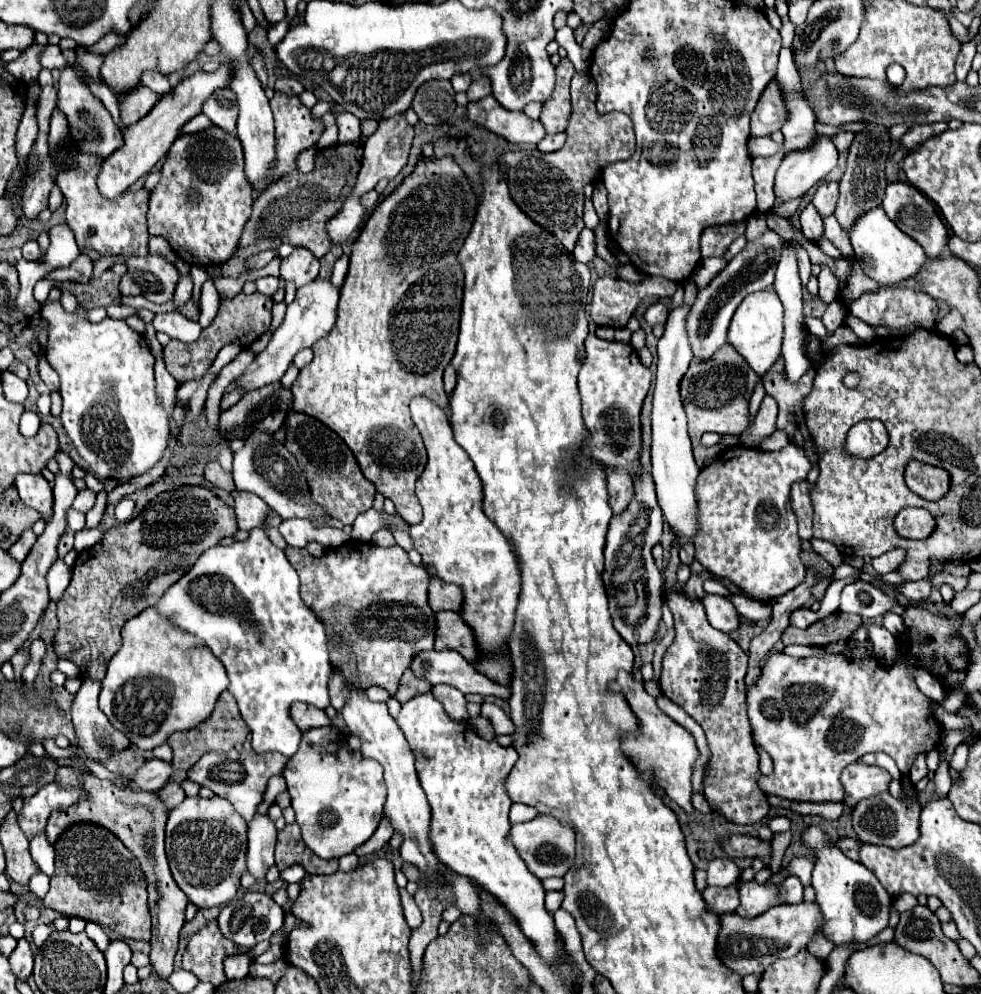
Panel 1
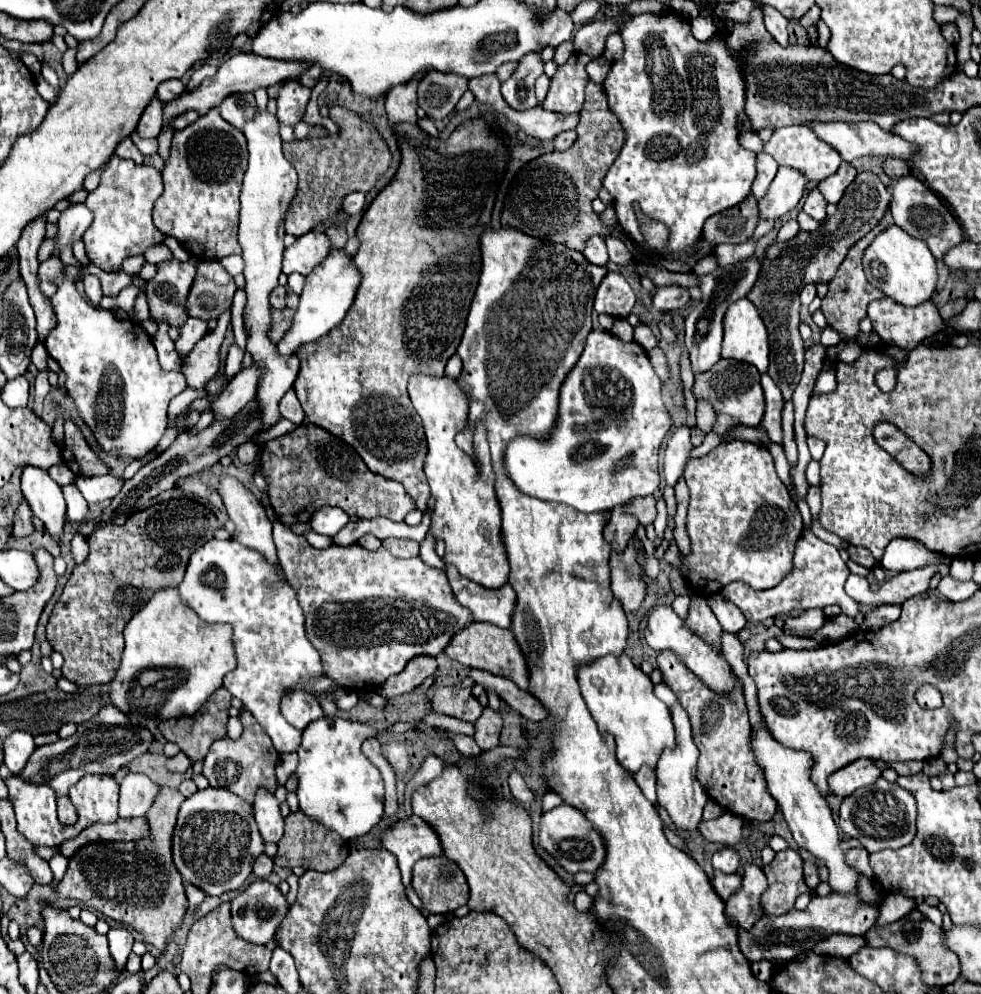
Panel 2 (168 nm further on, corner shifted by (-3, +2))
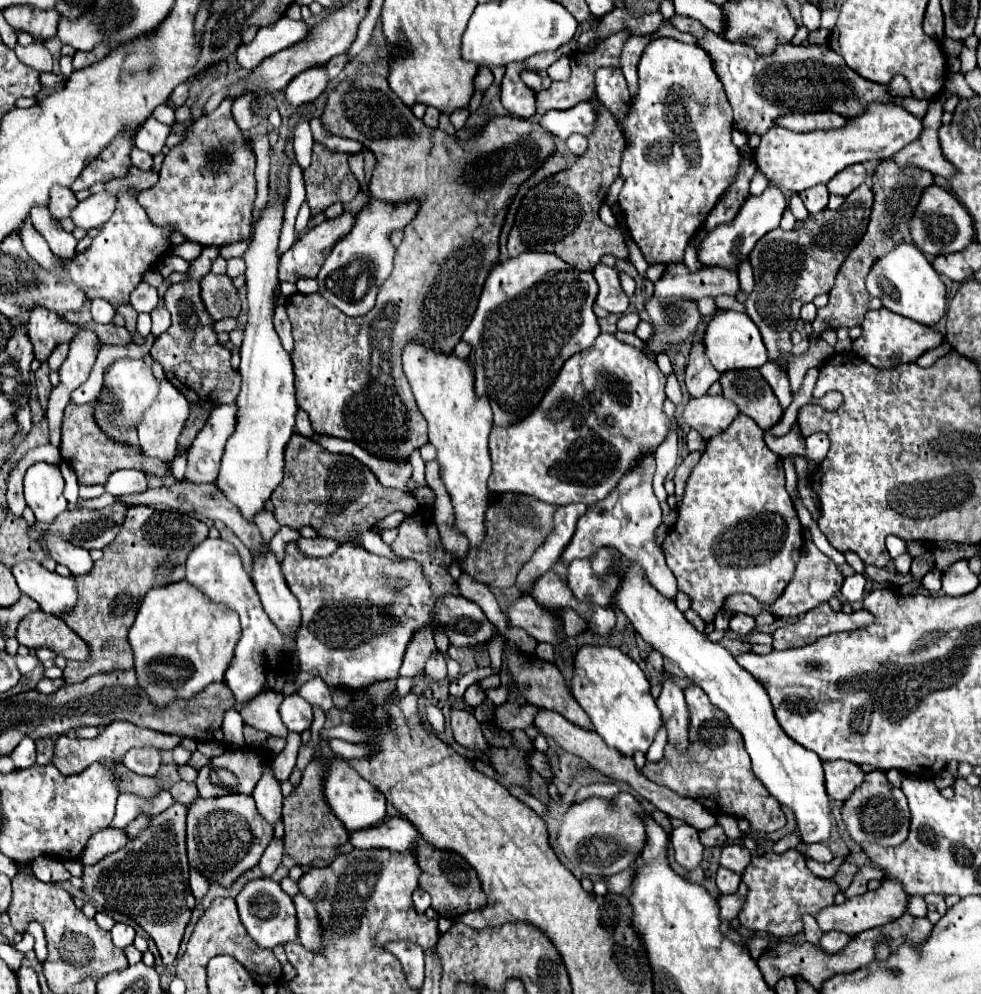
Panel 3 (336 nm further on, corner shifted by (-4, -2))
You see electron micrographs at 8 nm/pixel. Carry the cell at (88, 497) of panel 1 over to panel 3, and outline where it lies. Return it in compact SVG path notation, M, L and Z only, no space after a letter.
M118 470L106 482L108 494L136 494L148 490L148 478L140 470Z

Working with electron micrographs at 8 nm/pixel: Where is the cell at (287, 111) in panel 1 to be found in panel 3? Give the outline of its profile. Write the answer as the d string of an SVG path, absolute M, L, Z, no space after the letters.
M314 66L312 70L300 72L288 86L286 86L286 98L290 104L300 106L306 102L314 102L326 88L328 74L324 66Z

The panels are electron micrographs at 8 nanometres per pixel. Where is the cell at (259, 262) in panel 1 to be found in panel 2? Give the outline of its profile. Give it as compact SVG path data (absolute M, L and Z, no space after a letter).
M231 256L231 258L225 258L221 264L225 266L225 270L227 270L231 276L241 274L241 272L243 272L243 266L245 266L245 262L243 262L243 258L241 258L241 256Z

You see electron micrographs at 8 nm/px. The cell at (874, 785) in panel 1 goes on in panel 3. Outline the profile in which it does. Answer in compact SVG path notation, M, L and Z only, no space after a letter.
M832 760L822 764L826 774L826 792L834 800L846 800L856 786L864 780L864 772L846 760Z

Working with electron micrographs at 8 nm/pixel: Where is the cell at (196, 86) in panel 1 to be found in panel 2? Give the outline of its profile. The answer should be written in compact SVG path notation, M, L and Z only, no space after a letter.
M239 52L233 54L231 58L227 58L217 74L213 78L205 78L203 84L199 84L195 90L185 90L179 98L165 102L163 106L163 130L171 126L173 118L181 116L187 110L195 110L199 114L207 114L207 110L215 108L223 98L227 98L229 94L235 92L255 92L257 88L269 88L277 82L285 82L289 78L297 78L299 74L303 74L303 70L307 70L309 66L299 66L297 62L275 62L273 58L263 58L263 56L251 56L253 52Z

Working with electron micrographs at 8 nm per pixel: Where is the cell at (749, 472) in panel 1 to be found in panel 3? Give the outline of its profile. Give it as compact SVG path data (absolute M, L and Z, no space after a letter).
M738 414L728 430L708 440L706 452L688 478L678 512L680 518L672 530L668 530L662 548L666 562L678 580L678 590L690 598L690 608L698 616L702 616L706 622L712 622L726 598L738 592L754 596L764 606L770 606L776 598L780 598L796 572L796 564L804 546L804 532L792 498L786 490L782 458L768 450L764 442L764 430L756 426L752 418Z

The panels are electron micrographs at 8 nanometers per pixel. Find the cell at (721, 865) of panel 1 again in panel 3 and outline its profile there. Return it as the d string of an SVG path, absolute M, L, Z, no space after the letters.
M728 844L722 848L722 858L720 858L720 864L724 868L730 868L732 872L736 874L742 874L746 870L746 866L750 864L752 860L752 852L746 848L746 846L740 846L740 844Z

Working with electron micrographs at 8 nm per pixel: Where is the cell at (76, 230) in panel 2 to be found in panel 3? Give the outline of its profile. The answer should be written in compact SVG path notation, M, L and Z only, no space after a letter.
M104 190L100 194L92 194L84 202L80 202L76 206L76 210L72 212L72 220L78 228L84 228L84 230L98 228L108 222L114 208L116 208L116 194Z

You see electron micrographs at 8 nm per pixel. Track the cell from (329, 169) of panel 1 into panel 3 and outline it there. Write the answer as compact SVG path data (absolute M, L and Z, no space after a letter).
M314 144L312 164L304 172L304 184L312 214L326 210L338 198L354 198L360 190L358 180L348 168L348 154L330 152L322 144Z

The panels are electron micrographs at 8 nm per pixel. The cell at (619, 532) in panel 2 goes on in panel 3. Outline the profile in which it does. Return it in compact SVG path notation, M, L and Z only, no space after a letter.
M574 560L568 566L568 588L580 602L592 602L598 606L610 606L612 594L618 586L618 576L614 572L598 578L592 574L590 560Z

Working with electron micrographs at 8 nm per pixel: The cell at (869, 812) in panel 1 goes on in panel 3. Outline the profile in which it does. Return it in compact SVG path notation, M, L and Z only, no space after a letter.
M874 770L864 776L864 782L852 792L852 796L844 802L842 808L842 820L846 822L846 828L850 836L858 842L876 842L882 846L898 846L908 836L910 826L910 810L908 802L900 788L894 788L882 770Z

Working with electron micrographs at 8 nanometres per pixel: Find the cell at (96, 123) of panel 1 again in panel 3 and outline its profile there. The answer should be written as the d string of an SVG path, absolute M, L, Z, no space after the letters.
M134 148L130 156L132 156L132 164L134 164L136 168L140 168L140 170L150 170L150 168L152 168L152 156L150 156L150 154L144 154L142 150Z

